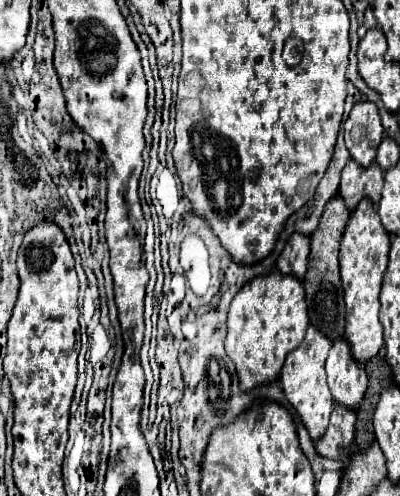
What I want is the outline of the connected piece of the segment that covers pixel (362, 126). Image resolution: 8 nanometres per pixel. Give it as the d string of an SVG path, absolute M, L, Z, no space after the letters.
M362 100L352 108L344 124L344 138L352 160L360 168L368 168L370 162L376 158L380 140L384 138L380 114L372 102Z

